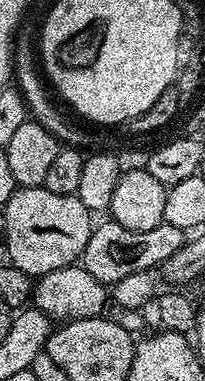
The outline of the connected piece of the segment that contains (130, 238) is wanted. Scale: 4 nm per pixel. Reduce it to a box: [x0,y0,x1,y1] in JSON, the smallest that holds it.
[81,221,185,285]

